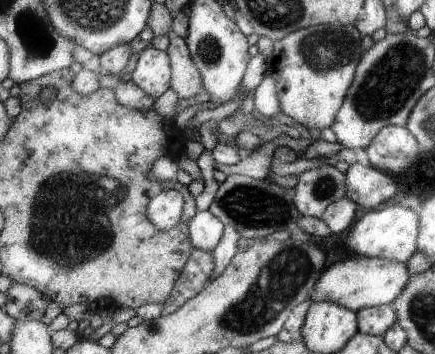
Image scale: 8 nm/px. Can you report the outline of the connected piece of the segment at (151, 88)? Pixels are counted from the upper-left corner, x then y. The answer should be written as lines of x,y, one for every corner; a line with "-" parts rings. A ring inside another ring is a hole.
154,47
144,48
136,60
133,81
155,99
166,94
173,82
170,56

